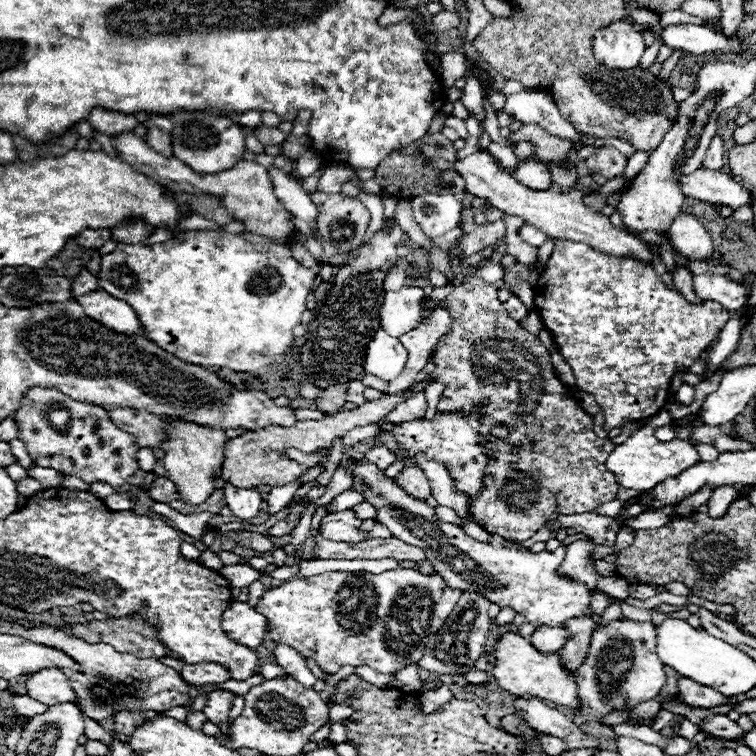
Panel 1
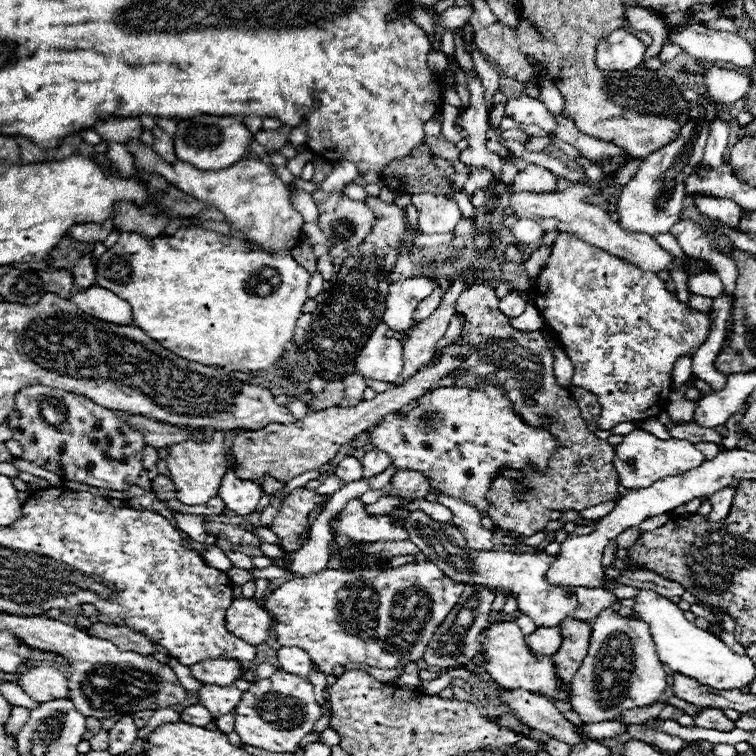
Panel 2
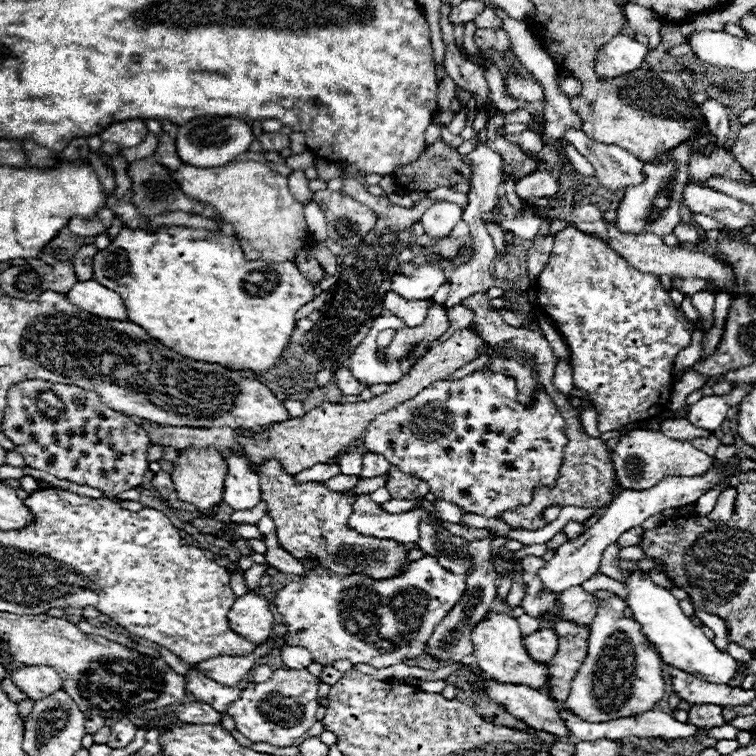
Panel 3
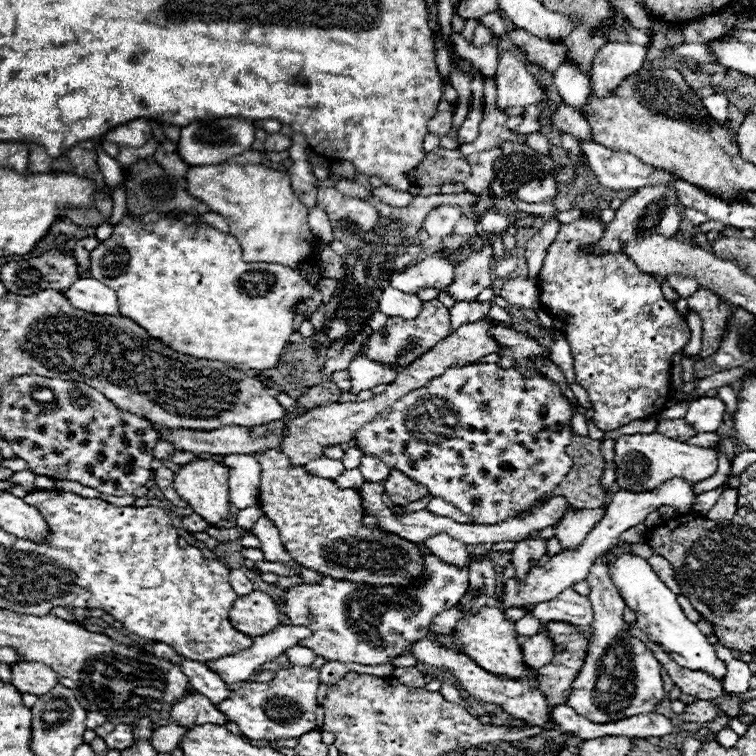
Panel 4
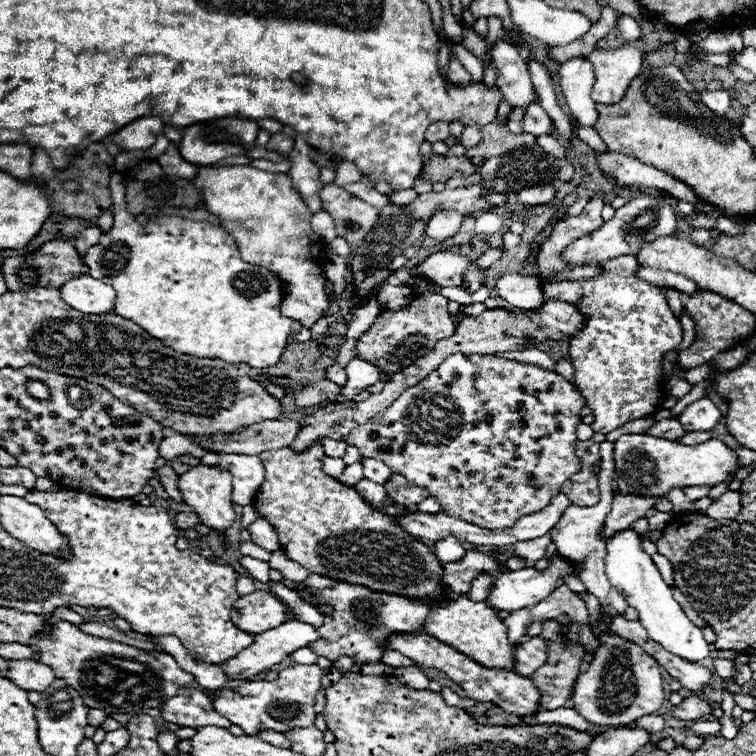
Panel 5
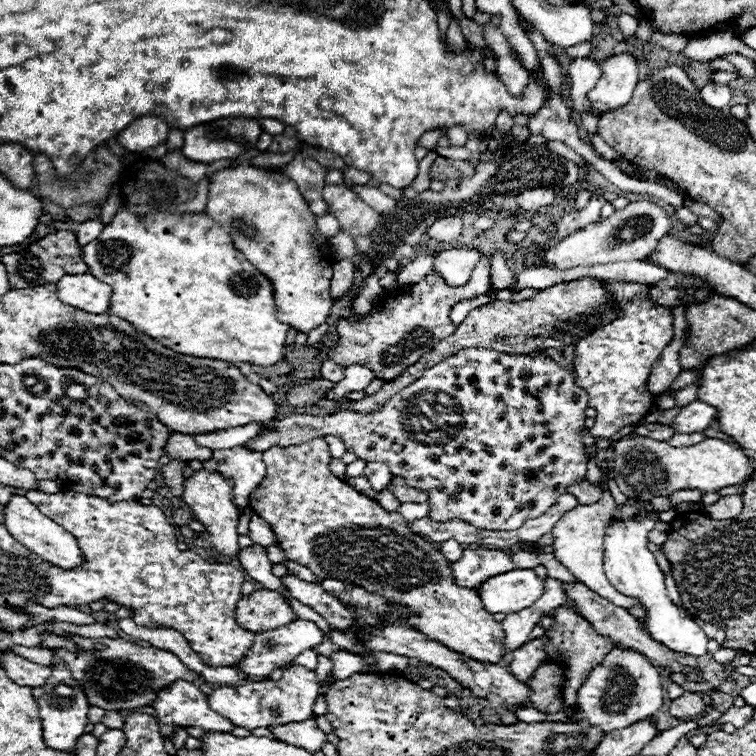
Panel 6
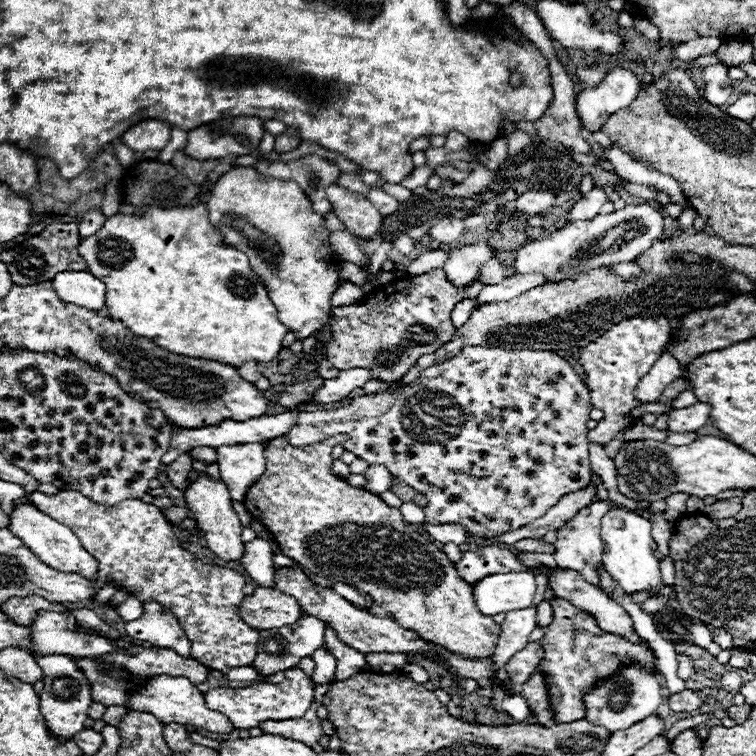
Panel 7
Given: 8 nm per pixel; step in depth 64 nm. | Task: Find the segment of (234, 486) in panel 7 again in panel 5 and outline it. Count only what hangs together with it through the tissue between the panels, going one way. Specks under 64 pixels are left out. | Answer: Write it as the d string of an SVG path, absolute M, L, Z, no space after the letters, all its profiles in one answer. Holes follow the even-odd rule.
M218 452L218 466L232 474L232 502L238 506L254 504L256 492L264 482L264 466L258 456Z

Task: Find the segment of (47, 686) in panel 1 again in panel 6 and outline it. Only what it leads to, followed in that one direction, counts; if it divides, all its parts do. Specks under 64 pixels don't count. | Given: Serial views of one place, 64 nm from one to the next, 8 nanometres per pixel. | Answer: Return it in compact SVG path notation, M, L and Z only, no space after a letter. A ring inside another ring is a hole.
M12 652L2 654L2 668L6 670L8 678L12 678L16 684L30 688L44 686L46 680L52 676L52 668L24 660Z

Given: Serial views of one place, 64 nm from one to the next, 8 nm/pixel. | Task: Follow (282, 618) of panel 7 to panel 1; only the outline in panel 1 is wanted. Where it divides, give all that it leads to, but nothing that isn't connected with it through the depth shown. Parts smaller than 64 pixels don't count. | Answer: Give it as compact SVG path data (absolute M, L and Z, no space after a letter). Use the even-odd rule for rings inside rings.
M232 602L228 610L222 614L222 630L234 642L240 642L248 648L256 648L262 644L264 634L268 630L268 622L262 614L258 614L246 602Z

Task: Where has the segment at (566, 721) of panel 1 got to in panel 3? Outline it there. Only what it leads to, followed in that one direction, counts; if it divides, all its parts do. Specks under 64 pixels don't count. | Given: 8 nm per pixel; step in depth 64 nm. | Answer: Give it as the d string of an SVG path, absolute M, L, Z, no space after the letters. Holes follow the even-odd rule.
M470 678L470 682L476 682L478 688L486 688L486 694L494 702L502 704L508 714L520 718L530 728L554 734L556 738L570 736L566 722L560 718L556 702L546 692L520 684L500 684L486 678Z

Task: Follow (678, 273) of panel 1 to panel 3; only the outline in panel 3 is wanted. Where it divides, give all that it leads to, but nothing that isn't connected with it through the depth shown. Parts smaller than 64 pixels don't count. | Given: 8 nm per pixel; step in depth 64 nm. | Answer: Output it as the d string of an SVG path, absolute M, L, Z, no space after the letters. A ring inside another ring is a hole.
M700 292L692 296L692 306L698 310L698 314L704 318L704 330L712 326L712 312L714 312L714 294Z

